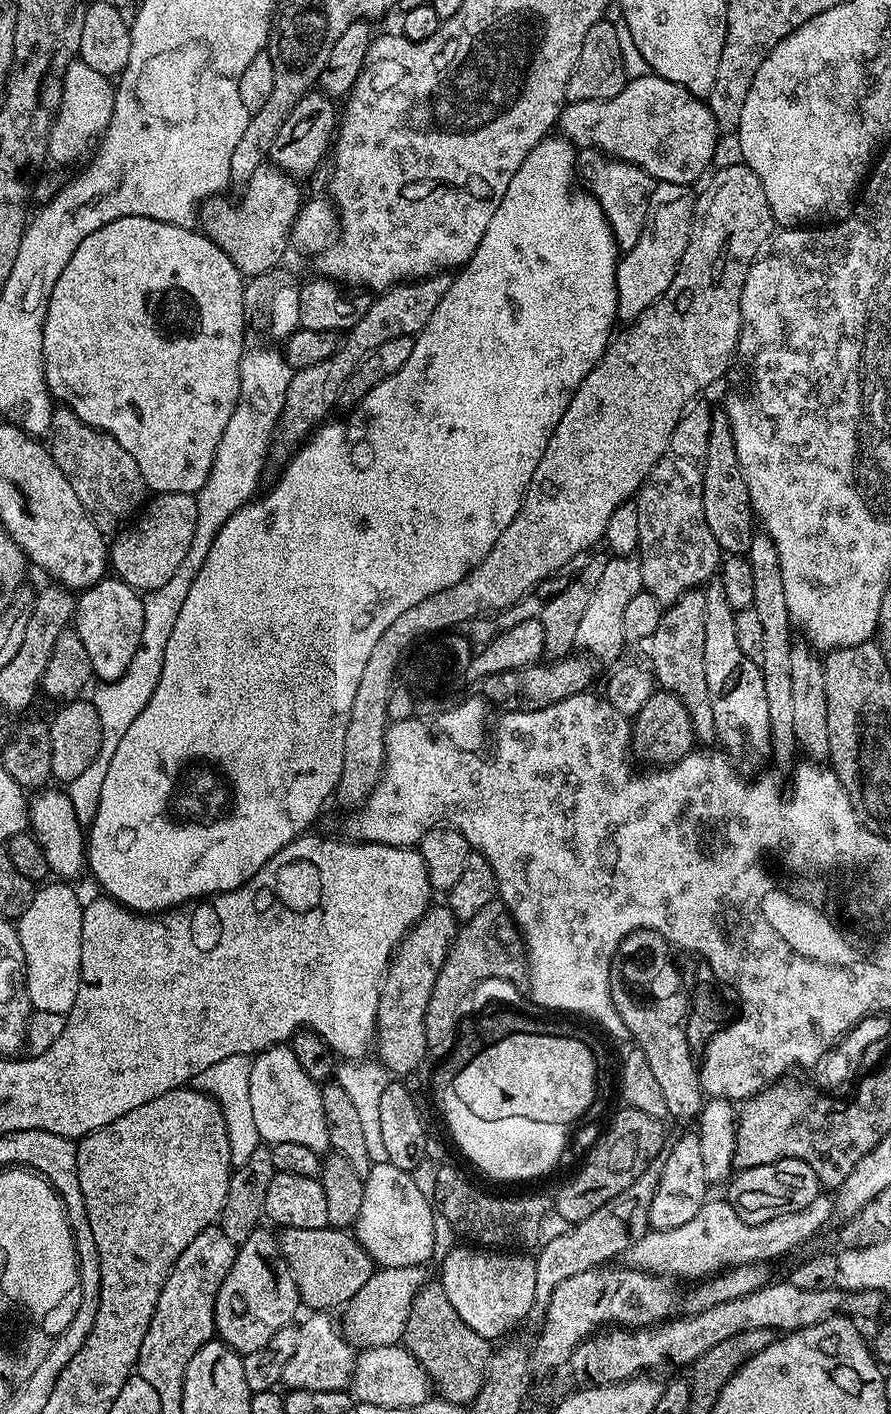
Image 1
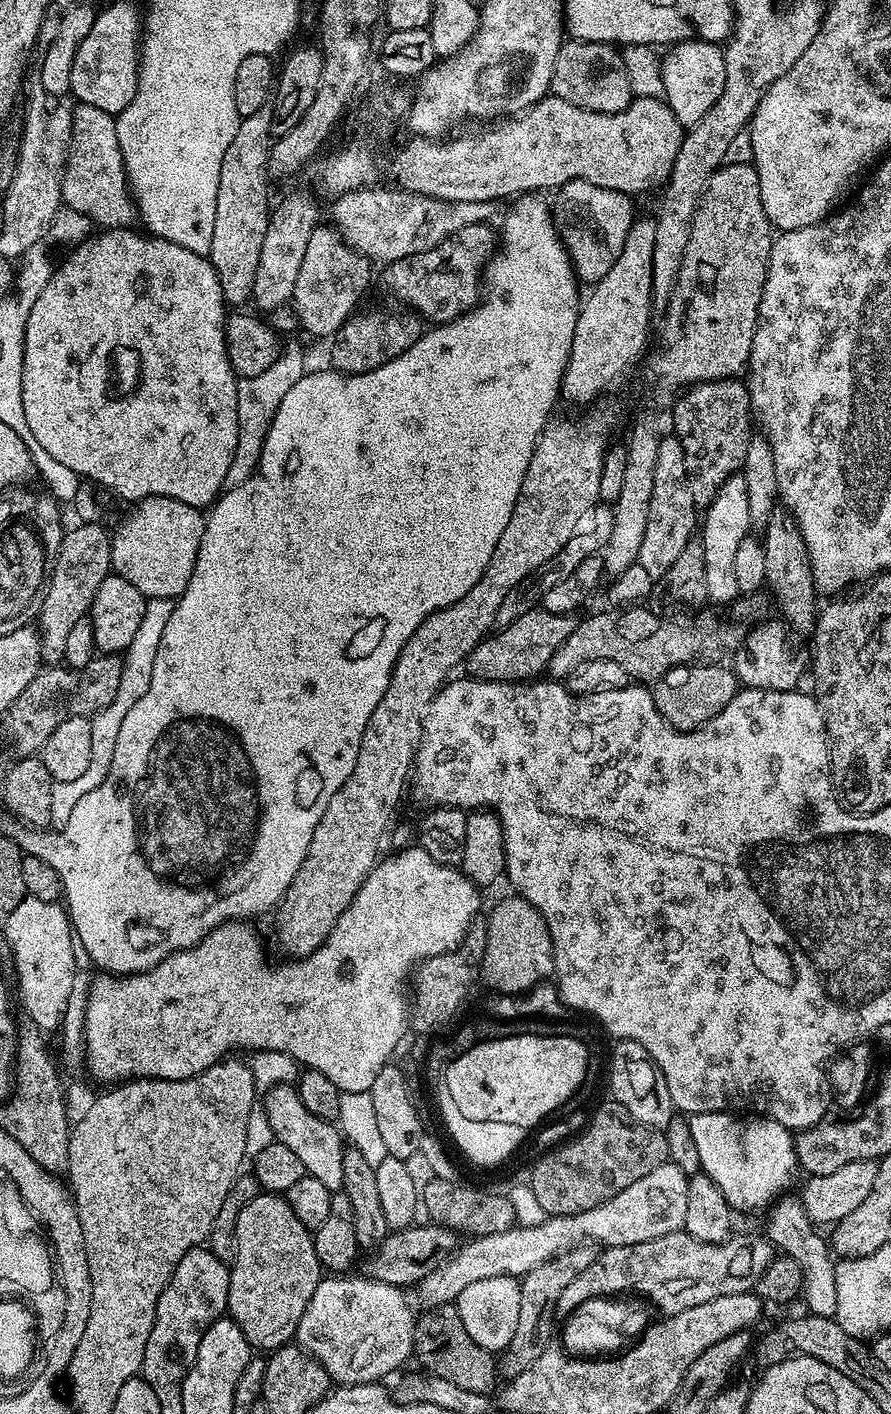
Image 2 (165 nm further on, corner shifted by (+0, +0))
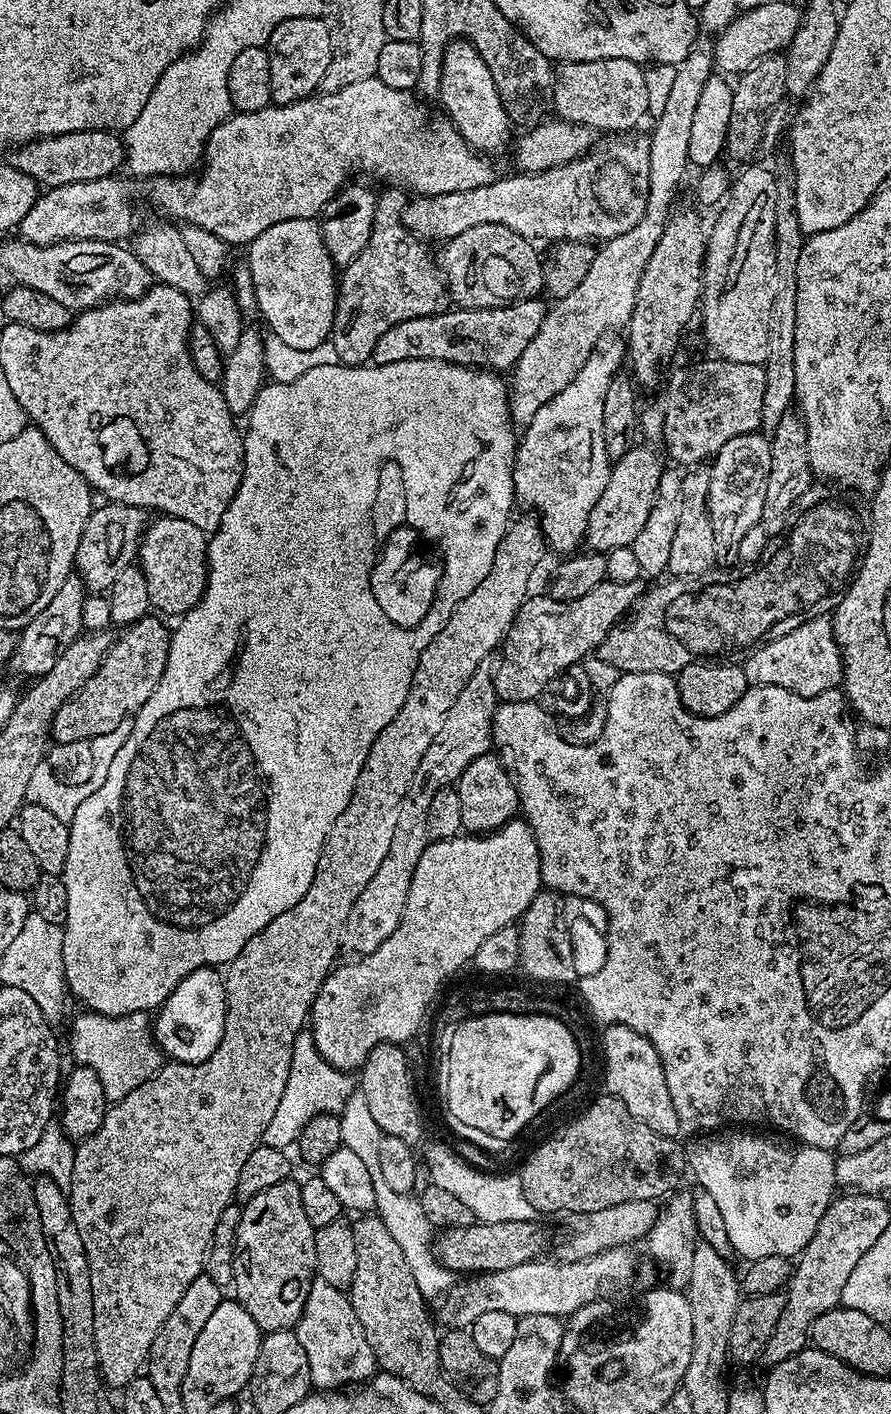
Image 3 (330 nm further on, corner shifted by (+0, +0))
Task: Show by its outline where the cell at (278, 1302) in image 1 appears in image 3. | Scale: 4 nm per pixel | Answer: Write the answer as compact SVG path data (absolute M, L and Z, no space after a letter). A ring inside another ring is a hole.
M289 1178L278 1182L278 1186L270 1186L270 1190L262 1190L262 1194L254 1194L241 1207L240 1221L236 1231L236 1261L234 1262L235 1299L258 1322L261 1333L287 1332L295 1329L302 1318L308 1295L312 1290L316 1275L316 1255L314 1254L314 1238L316 1228L306 1219L302 1207L302 1190L295 1179Z

